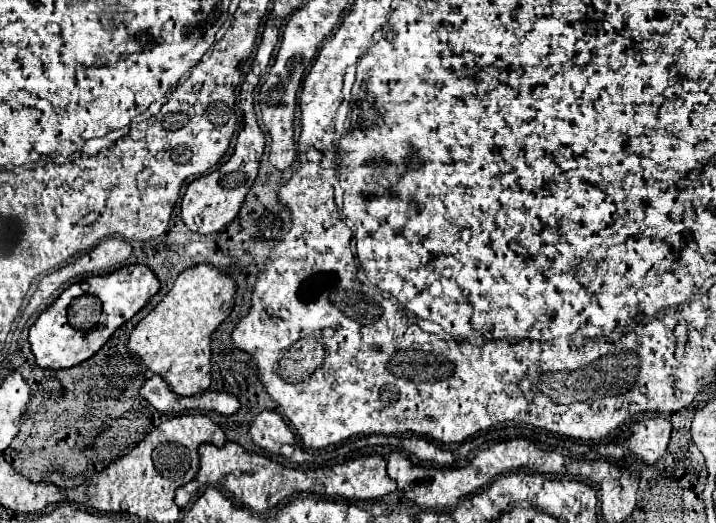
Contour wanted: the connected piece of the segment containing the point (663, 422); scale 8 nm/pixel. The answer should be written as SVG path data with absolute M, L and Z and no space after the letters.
M650 417L632 423L632 433L630 439L624 441L624 447L636 459L652 465L664 455L670 441L670 433L672 433L672 425L666 417Z

